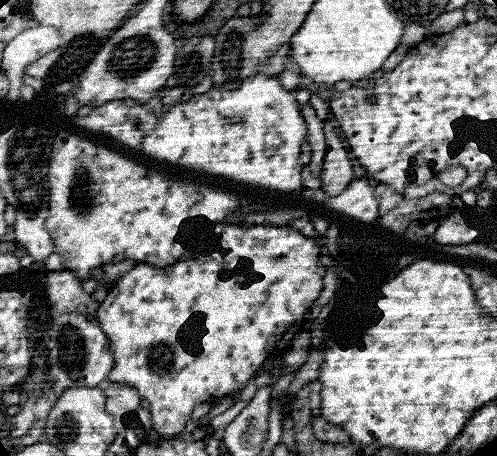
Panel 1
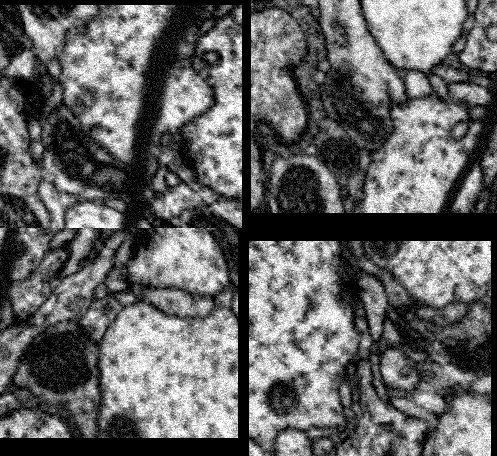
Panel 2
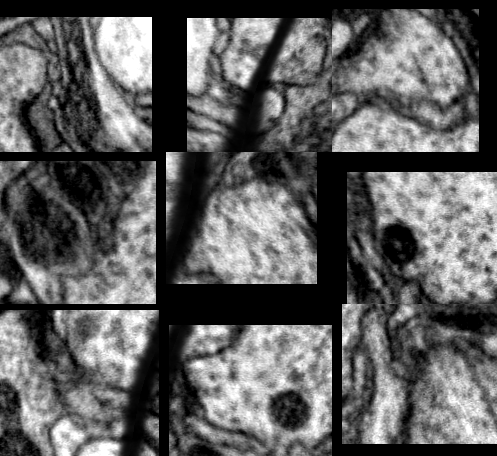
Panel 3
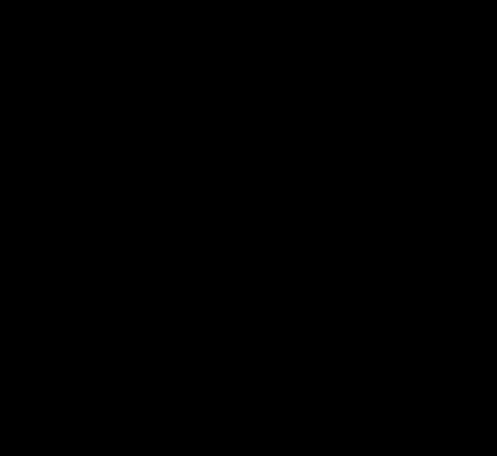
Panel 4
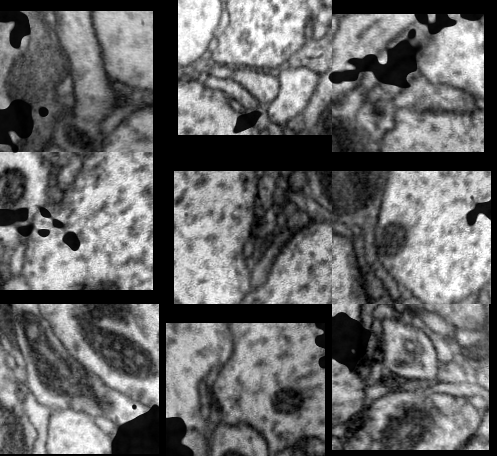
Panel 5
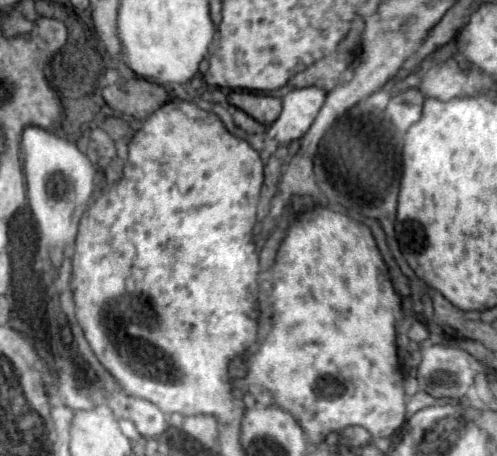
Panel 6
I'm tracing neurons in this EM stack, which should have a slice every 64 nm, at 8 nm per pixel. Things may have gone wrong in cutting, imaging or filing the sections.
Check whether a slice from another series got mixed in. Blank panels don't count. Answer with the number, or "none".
none

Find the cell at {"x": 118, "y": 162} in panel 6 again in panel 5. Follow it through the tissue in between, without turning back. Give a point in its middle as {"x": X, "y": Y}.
{"x": 68, "y": 173}

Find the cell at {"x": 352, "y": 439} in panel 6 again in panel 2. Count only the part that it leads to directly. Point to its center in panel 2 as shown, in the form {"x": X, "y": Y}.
{"x": 322, "y": 446}

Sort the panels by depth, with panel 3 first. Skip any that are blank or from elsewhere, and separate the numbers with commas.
3, 2, 1, 5, 6

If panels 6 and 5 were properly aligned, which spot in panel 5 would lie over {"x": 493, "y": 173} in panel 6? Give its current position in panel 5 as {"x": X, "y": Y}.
{"x": 482, "y": 179}

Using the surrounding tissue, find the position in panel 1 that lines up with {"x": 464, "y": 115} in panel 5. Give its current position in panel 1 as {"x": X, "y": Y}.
{"x": 487, "y": 306}

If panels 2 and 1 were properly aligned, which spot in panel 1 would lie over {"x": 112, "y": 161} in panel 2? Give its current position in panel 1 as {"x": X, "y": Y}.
{"x": 44, "y": 180}

